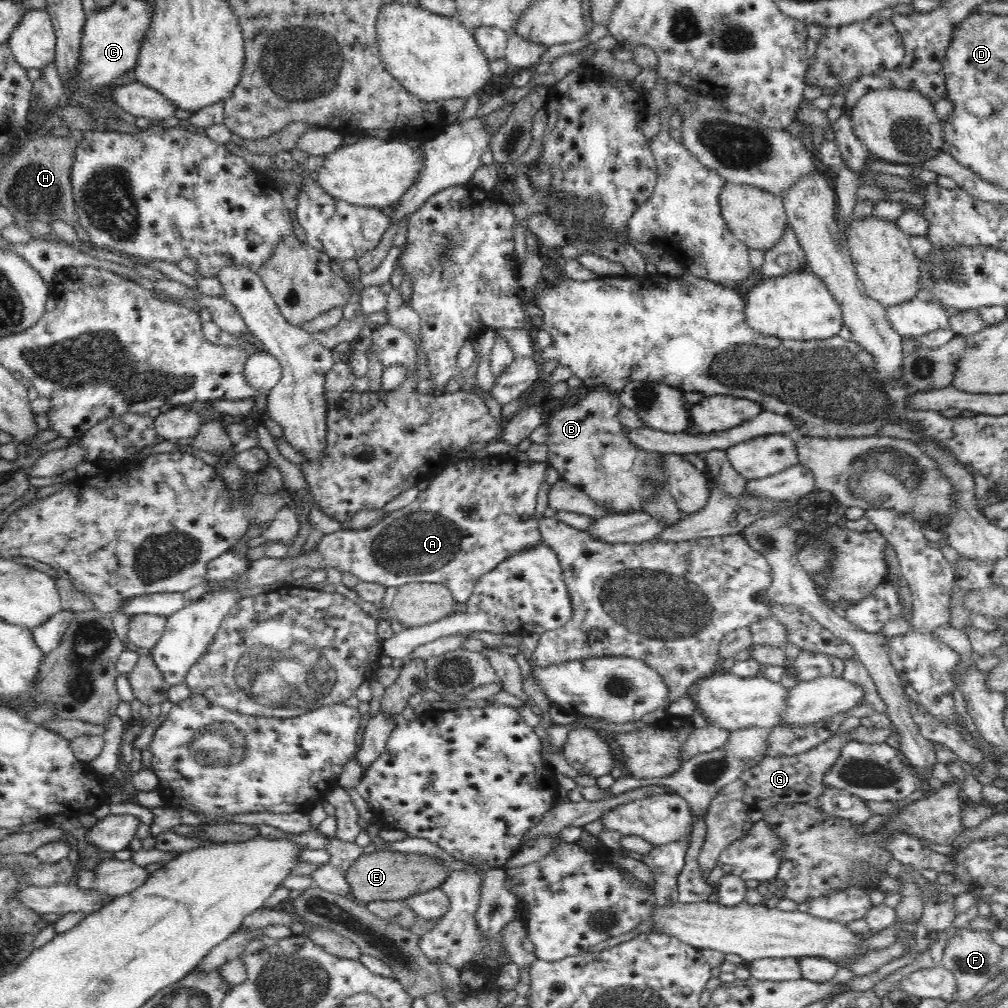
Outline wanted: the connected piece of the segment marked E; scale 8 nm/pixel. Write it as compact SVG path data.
M383 849L373 853L364 853L345 872L351 888L351 898L360 904L378 900L404 900L419 892L428 892L430 888L440 887L447 879L447 868L435 856L398 852Z

